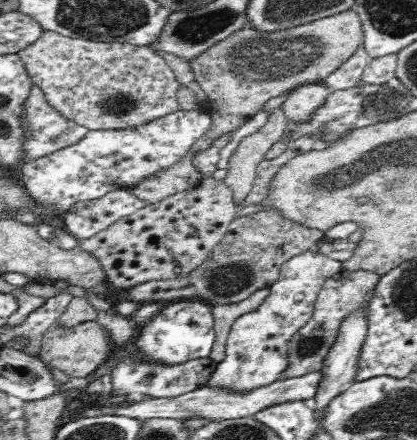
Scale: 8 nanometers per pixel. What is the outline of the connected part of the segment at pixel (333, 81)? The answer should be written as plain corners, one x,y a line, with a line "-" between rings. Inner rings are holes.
361,44
358,50
349,59
346,59
339,69
330,73
323,80
323,83
333,92
355,87
359,83
363,83
363,80
361,81
362,73
371,60
371,56
367,54
364,44

